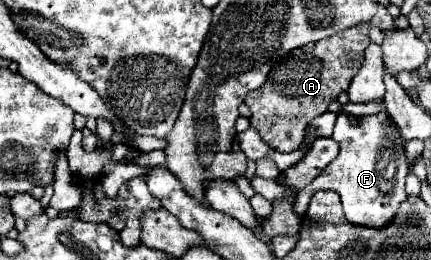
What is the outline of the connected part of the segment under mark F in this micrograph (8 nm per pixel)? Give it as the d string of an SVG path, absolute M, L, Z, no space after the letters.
M340 114L332 134L332 138L340 144L340 154L304 190L300 190L294 210L302 216L304 210L308 210L310 198L316 190L334 190L342 198L344 214L350 224L366 228L390 226L398 214L400 204L408 198L404 190L408 166L404 158L404 138L400 136L398 128L388 122L388 114L376 114L360 118L360 126L352 126L350 120Z

